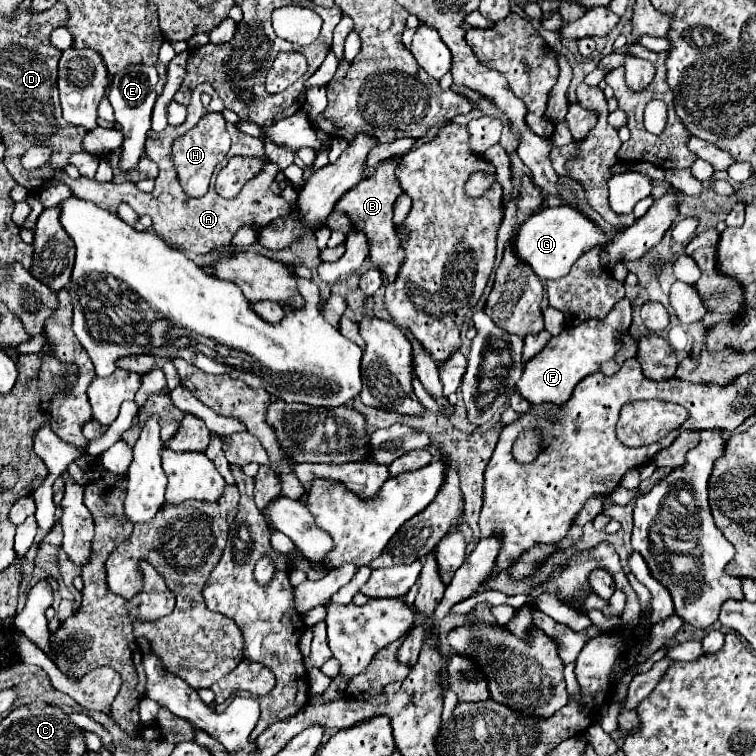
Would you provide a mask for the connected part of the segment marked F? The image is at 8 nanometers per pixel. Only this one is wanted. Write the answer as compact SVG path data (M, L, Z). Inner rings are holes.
M621 299L619 303L615 303L613 311L603 321L589 321L573 329L565 329L561 335L553 337L547 343L547 347L539 355L535 355L535 359L531 359L531 363L525 363L523 377L517 383L519 395L533 405L537 403L563 405L571 397L575 385L581 379L599 371L603 361L615 357L615 353L621 349L617 331L627 331L629 327L631 327L631 301Z

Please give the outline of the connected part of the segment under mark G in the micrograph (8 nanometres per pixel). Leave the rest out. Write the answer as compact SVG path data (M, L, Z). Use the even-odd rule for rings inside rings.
M561 205L545 207L537 211L531 219L527 219L527 223L517 229L511 245L515 247L515 255L519 255L519 259L527 263L539 279L561 279L583 253L587 253L595 245L607 243L609 239L611 235L603 233L601 227L587 219L583 213L575 211L573 207Z

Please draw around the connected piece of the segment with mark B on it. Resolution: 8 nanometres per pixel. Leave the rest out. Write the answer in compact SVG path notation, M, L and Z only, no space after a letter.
M381 161L377 165L377 171L371 177L361 179L361 183L355 185L353 189L349 189L335 205L337 211L345 211L351 217L355 229L363 231L369 237L371 263L379 271L385 271L389 283L395 281L395 275L399 273L399 263L403 263L403 251L399 247L395 223L393 223L393 205L401 193L403 193L403 189L399 187L399 181L395 179L395 165Z

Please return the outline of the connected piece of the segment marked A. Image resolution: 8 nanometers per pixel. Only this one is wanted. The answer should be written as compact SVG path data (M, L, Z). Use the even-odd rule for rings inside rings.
M203 83L199 85L195 91L193 91L193 97L191 97L191 105L187 107L187 121L181 125L181 127L167 127L165 131L161 133L155 133L155 131L149 131L147 135L147 153L151 159L155 159L155 163L159 165L159 175L155 179L155 189L151 193L145 193L140 191L136 184L132 182L125 182L122 184L114 184L112 181L97 183L95 179L71 179L67 177L65 173L55 173L55 177L59 181L63 181L65 185L69 185L73 189L73 195L79 197L79 199L85 199L85 201L91 201L95 203L97 207L103 207L107 209L109 213L117 213L117 207L120 203L127 203L131 205L139 215L151 215L153 217L153 229L155 233L165 239L171 247L177 247L185 253L211 253L211 251L217 251L219 247L227 247L231 243L231 237L237 233L239 227L263 227L267 225L269 221L273 221L275 217L281 217L281 215L287 215L289 213L289 203L281 197L281 195L275 195L269 187L273 183L273 179L277 177L279 173L279 167L275 167L275 163L271 163L271 167L265 167L261 175L253 177L245 187L243 187L243 195L241 197L235 197L235 199L223 199L217 195L215 187L211 185L211 191L205 195L205 197L189 197L185 195L185 191L181 189L179 185L179 179L175 175L175 169L169 161L169 147L173 145L175 137L179 135L185 135L189 129L193 129L197 125L197 121L201 117L205 117L207 113L211 111L223 111L223 101L221 97L215 93L215 89L209 85L209 83ZM207 93L211 97L209 105L203 105L201 103L201 95Z

